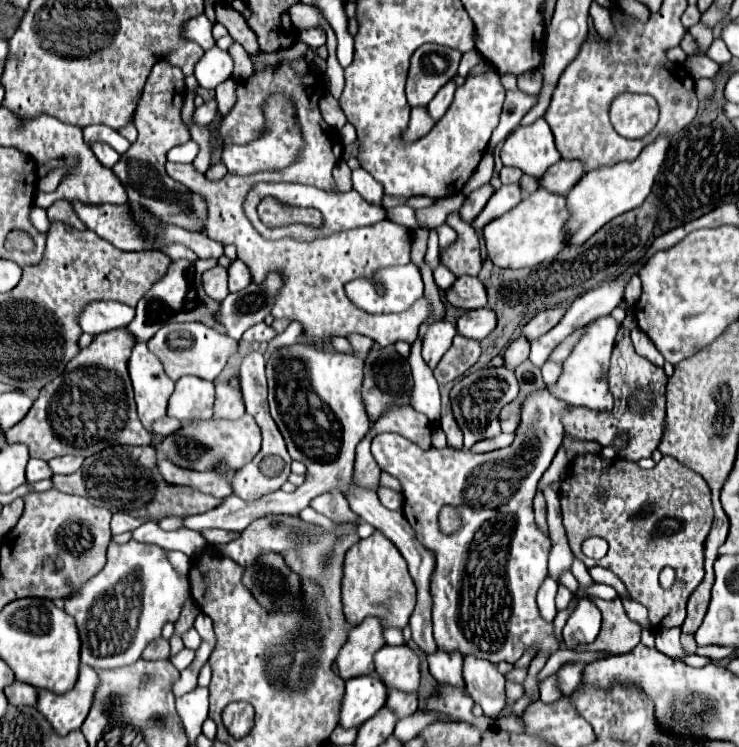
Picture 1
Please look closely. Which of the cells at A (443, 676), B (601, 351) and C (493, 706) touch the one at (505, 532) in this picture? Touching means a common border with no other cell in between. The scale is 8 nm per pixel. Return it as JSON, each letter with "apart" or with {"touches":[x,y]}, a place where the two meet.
{"A":{"touches":[450,650]},"B":{"touches":[558,397]},"C":{"touches":[481,658]}}

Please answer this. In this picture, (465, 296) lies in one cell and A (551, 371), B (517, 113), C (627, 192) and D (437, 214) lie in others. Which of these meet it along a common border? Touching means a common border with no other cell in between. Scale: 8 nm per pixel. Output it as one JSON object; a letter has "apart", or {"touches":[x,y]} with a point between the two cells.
{"A":"apart","B":"apart","C":"apart","D":"apart"}

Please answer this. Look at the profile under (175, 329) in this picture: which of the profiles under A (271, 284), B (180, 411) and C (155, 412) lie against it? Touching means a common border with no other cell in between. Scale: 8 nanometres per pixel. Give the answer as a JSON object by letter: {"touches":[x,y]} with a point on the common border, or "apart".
{"A":{"touches":[231,337]},"B":{"touches":[194,376]},"C":{"touches":[159,362]}}

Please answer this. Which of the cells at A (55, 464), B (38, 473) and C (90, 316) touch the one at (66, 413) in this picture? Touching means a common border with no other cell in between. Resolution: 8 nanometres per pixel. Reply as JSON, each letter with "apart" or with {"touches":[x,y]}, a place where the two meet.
{"A":{"touches":[66,454]},"B":{"touches":[39,458]},"C":{"touches":[110,330]}}

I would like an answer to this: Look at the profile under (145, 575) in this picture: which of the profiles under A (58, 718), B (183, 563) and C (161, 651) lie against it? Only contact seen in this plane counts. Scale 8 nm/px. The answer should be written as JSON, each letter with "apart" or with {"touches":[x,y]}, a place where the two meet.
{"A":{"touches":[89,666]},"B":{"touches":[173,565]},"C":{"touches":[147,645]}}

